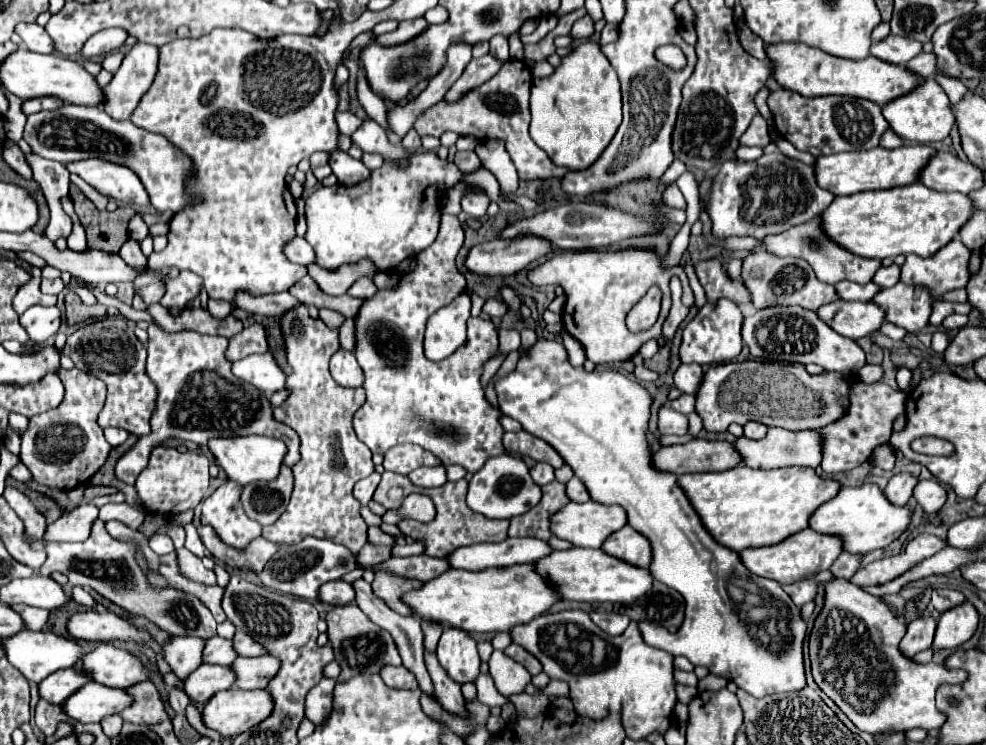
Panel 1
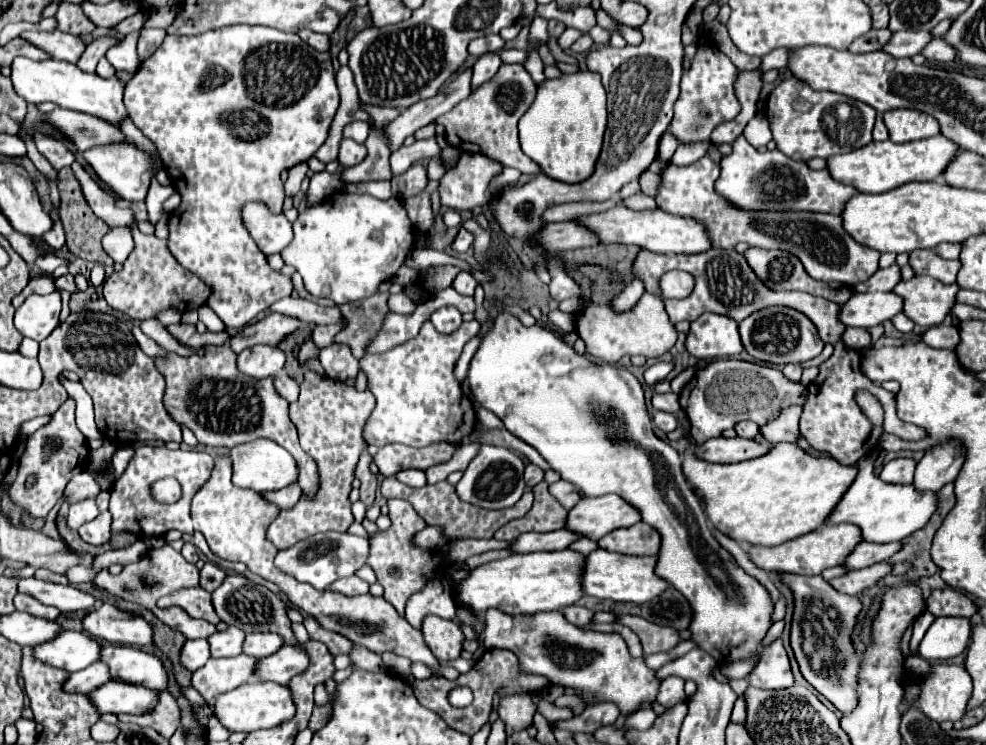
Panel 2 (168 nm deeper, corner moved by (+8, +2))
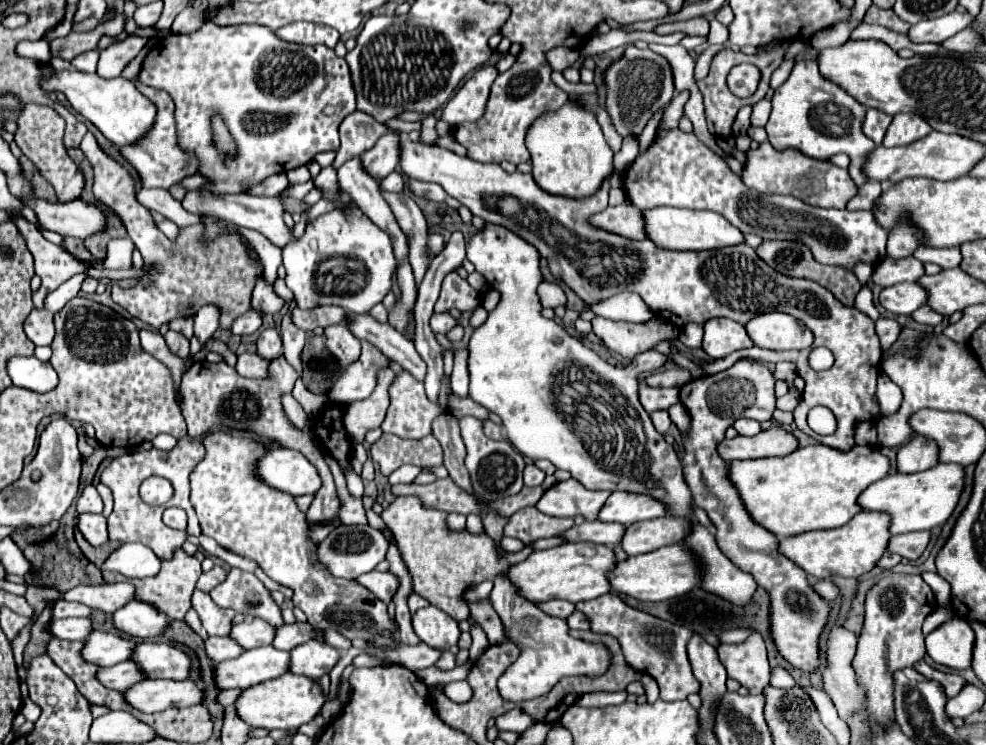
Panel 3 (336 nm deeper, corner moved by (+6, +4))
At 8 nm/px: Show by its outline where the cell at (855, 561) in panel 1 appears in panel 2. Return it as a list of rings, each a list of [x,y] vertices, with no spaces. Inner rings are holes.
[[[859,543],[847,557],[843,567],[847,571],[855,571],[855,569],[863,569],[863,567],[871,567],[875,563],[887,561],[895,551],[899,551],[899,543],[885,543],[885,545],[877,545],[877,543]]]

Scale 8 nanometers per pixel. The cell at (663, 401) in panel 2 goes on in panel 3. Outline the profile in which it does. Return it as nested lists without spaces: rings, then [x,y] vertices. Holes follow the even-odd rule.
[[[645,383],[639,385],[639,401],[645,407],[647,413],[659,411],[659,409],[669,409],[671,405],[679,403],[679,389],[653,389],[647,387]]]

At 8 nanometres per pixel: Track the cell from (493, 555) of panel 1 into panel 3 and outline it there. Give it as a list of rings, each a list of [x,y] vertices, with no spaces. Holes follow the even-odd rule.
[[[583,523],[575,525],[569,535],[563,535],[567,541],[591,541],[591,543],[603,543],[603,545],[621,545],[621,539],[625,535],[625,525],[621,523]]]

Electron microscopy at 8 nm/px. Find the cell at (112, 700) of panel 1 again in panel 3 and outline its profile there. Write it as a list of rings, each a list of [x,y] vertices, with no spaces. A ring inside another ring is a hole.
[[[145,679],[125,691],[125,699],[143,713],[157,713],[169,707],[191,707],[203,703],[205,691],[193,679]]]

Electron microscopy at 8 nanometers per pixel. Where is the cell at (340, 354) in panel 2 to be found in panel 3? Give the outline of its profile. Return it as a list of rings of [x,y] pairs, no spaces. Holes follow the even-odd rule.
[[[331,325],[331,327],[325,329],[325,337],[327,337],[325,345],[333,353],[333,357],[341,363],[341,367],[347,367],[347,365],[351,365],[353,361],[359,359],[361,343],[347,327]]]

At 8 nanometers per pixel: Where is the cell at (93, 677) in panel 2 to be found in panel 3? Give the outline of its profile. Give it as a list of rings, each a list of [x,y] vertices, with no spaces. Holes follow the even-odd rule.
[[[125,661],[125,663],[119,663],[119,665],[113,665],[113,667],[105,667],[105,669],[99,669],[97,673],[99,681],[109,687],[109,689],[115,689],[115,691],[127,691],[129,687],[133,687],[135,683],[143,681],[145,679],[145,673],[141,671],[141,667],[133,661]]]

